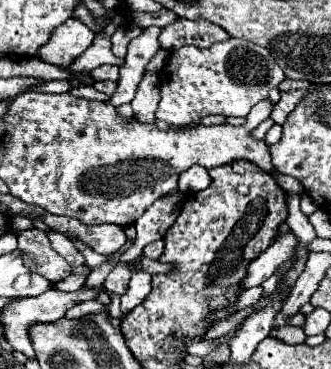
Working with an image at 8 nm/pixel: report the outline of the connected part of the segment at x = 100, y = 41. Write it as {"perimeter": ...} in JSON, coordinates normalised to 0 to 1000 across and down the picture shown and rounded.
{"perimeter":[[[314,76],[296,81],[278,125],[224,168],[202,190],[224,190],[224,195],[272,195],[308,173],[350,173],[350,179],[369,179],[375,163],[344,152],[338,136],[332,136],[332,98],[314,87]]]}

